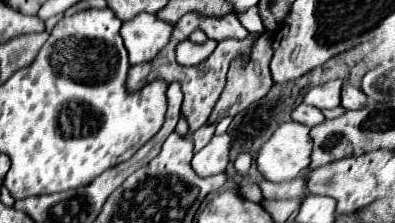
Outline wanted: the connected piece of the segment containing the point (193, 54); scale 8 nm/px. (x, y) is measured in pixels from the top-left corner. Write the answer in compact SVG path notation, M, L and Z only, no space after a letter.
M211 39L205 44L193 44L191 40L185 40L176 48L176 61L183 66L195 66L206 60L209 52L215 50L216 46L217 41Z

